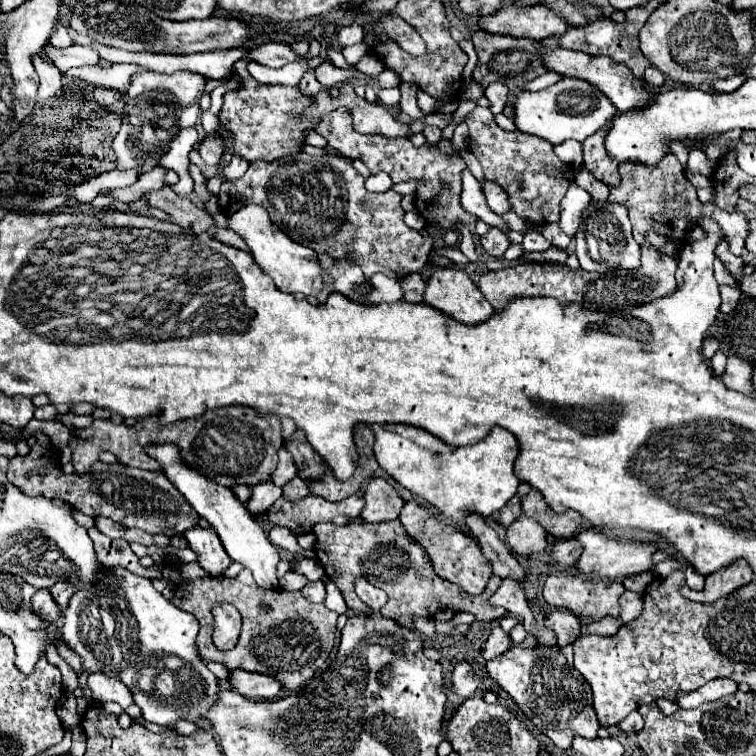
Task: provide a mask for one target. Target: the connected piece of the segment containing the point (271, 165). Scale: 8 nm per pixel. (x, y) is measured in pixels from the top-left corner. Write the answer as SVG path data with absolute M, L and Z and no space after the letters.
M301 152L273 162L257 160L249 164L245 176L233 182L233 186L235 198L241 204L263 204L267 200L271 222L291 240L313 248L317 254L353 258L367 278L383 272L389 278L401 280L407 274L421 272L433 248L431 238L405 224L401 194L393 190L383 194L369 192L365 178L353 168L351 160L339 154L309 156Z

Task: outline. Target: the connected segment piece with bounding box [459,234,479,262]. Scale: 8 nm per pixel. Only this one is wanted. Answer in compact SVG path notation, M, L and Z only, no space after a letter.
M471 234L461 236L459 248L461 248L461 252L463 252L471 262L479 262L479 256L477 256L477 252L475 252L475 244L473 244L473 240L471 240Z

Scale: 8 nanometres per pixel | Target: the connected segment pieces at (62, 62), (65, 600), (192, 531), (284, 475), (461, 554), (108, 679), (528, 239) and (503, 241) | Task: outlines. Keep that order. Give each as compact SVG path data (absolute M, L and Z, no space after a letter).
M71 44L69 48L45 46L43 54L49 60L53 60L53 64L61 72L67 72L69 68L81 68L85 64L97 64L99 62L99 52L91 46L81 46L81 44Z
M57 582L57 584L51 588L51 594L53 594L55 602L61 604L61 608L65 610L67 604L69 604L69 598L75 594L75 586L69 584L69 582Z
M195 526L185 530L183 536L187 538L191 550L199 556L199 564L209 572L209 576L219 578L221 572L231 564L231 558L225 554L225 548L221 546L221 540L213 528Z
M281 448L281 450L279 450L279 466L277 466L277 470L271 474L271 480L273 480L277 486L285 486L295 474L297 474L297 466L295 466L295 462L293 462L293 456L291 456L285 448Z
M415 500L405 502L405 506L401 508L399 520L405 526L407 534L427 550L427 554L435 566L435 572L439 576L463 586L469 594L481 594L485 590L487 580L491 578L491 566L485 560L481 546L475 542L475 538L471 538L469 534L463 534L461 530L457 530L453 526L447 526L439 514L417 504Z
M91 674L87 680L87 686L93 692L93 700L97 702L117 702L125 710L127 706L133 704L133 694L131 690L121 682L117 676L107 676L107 674Z
M531 224L525 232L525 238L523 238L521 246L523 246L523 252L543 252L551 246L551 242L545 240L539 224Z
M491 228L485 236L481 236L481 246L487 254L491 254L495 258L501 258L503 252L509 248L509 240L499 228Z

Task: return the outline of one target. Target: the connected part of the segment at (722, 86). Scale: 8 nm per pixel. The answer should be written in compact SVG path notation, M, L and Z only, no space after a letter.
M737 74L737 76L729 78L729 80L717 80L717 82L713 82L713 88L717 92L735 92L745 80L747 80L745 74Z

